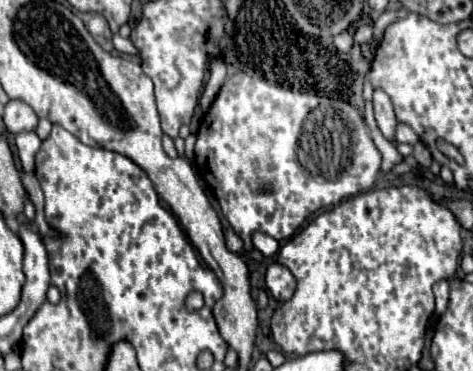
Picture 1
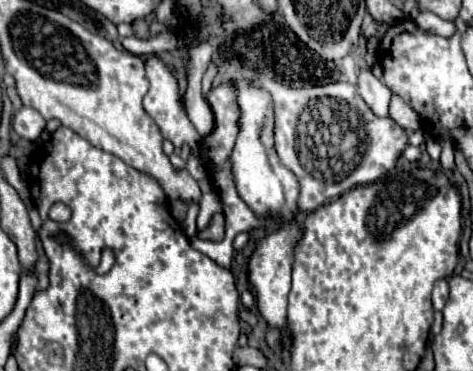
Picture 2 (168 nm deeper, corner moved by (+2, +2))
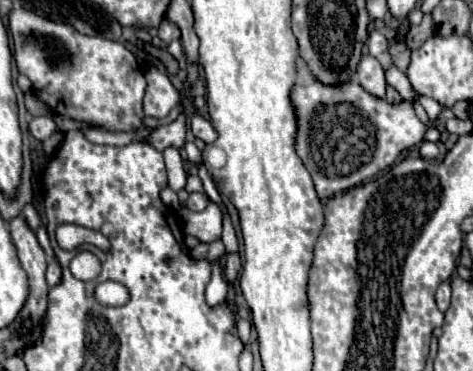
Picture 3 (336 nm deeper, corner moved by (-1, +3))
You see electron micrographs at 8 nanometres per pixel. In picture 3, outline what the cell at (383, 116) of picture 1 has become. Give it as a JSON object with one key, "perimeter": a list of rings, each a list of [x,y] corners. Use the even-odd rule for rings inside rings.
{"perimeter":[[[365,55],[359,63],[359,71],[357,71],[357,79],[361,83],[361,87],[365,91],[369,91],[375,97],[385,97],[385,73],[379,65],[379,61],[371,55]]]}

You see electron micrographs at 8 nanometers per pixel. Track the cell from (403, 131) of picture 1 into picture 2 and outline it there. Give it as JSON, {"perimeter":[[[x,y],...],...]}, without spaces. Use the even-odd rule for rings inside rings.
{"perimeter":[[[394,96],[392,102],[390,102],[390,118],[402,126],[404,130],[408,130],[408,134],[416,132],[420,128],[420,120],[418,120],[418,114],[404,104],[404,100],[400,96]]]}

